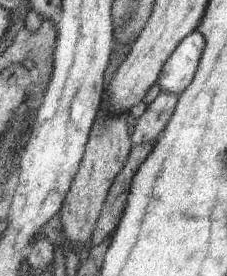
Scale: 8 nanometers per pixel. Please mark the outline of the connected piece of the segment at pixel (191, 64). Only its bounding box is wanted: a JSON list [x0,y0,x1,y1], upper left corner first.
[156,30,203,96]

